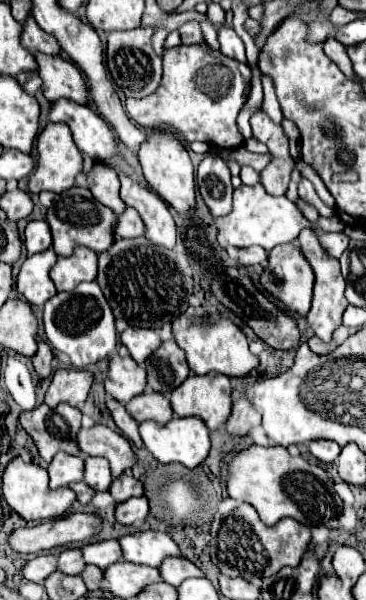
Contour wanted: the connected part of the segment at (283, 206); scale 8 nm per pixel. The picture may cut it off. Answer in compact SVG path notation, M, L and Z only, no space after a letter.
M241 185L239 189L235 189L235 193L233 193L233 211L227 217L217 217L215 223L217 223L217 229L219 229L217 241L219 241L221 247L259 245L267 251L271 251L275 245L291 243L299 235L301 229L343 232L346 226L338 217L325 218L320 216L317 223L309 223L303 217L303 213L285 195L283 197L273 197L263 189L263 185L255 185L255 187Z

